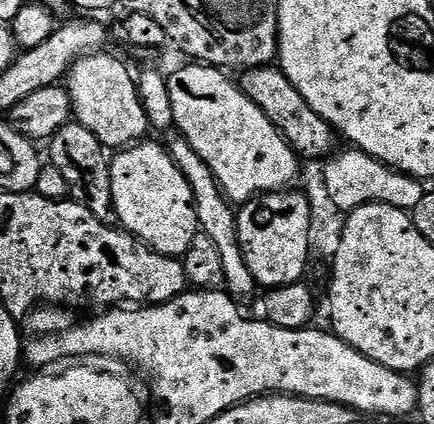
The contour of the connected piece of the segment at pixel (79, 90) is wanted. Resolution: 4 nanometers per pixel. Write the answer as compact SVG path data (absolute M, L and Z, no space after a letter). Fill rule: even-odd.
M108 50L81 55L66 77L66 87L72 97L74 112L79 123L85 124L97 134L116 132L119 128L124 128L124 136L116 132L113 136L103 137L102 143L105 149L116 150L123 144L135 144L145 139L147 132L144 131L149 130L150 123L144 112L140 93L137 92L134 72L132 76L131 70L118 57L111 56Z

